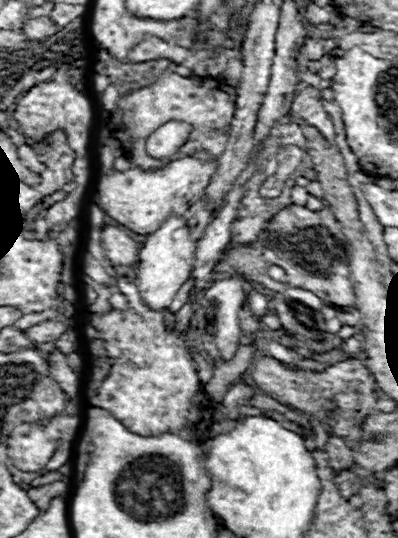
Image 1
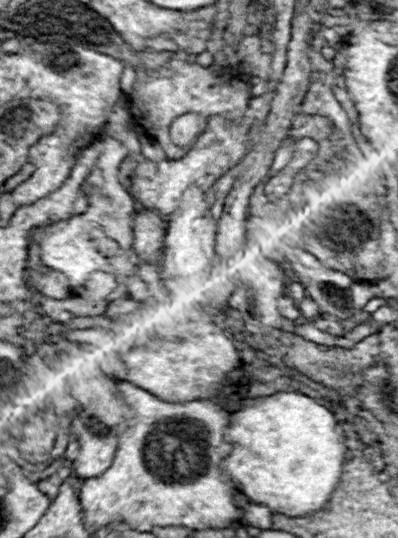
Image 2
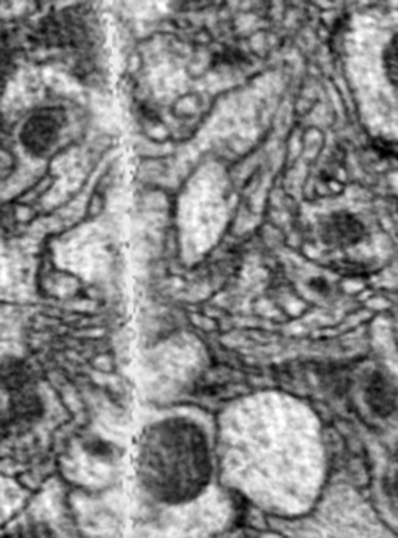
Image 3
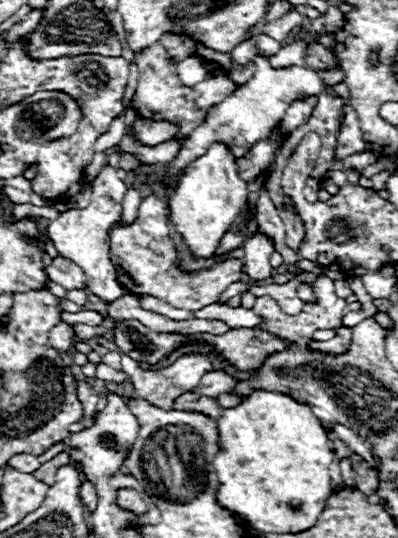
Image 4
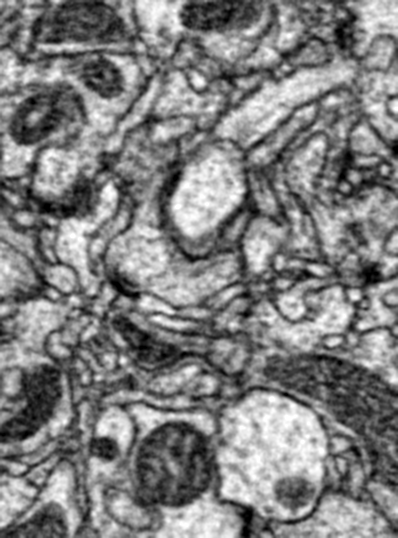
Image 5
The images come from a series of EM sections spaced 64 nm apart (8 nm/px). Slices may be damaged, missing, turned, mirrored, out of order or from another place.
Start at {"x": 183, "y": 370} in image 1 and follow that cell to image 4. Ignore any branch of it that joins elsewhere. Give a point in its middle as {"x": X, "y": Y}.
{"x": 161, "y": 388}

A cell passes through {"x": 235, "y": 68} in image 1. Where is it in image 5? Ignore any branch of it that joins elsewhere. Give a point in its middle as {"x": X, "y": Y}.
{"x": 259, "y": 115}

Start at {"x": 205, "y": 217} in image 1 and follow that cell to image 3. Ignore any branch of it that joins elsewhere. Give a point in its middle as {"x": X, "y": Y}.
{"x": 240, "y": 173}

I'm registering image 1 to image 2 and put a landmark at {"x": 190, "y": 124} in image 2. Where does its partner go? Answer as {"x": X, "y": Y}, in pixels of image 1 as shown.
{"x": 169, "y": 134}

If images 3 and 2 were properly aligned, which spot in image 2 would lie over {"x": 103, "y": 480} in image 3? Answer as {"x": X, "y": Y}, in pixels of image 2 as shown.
{"x": 106, "y": 462}

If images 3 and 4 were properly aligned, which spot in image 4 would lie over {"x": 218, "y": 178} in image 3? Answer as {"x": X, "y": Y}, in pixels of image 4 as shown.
{"x": 217, "y": 181}

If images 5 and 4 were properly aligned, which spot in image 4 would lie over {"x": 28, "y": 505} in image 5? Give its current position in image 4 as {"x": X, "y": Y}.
{"x": 39, "y": 502}

